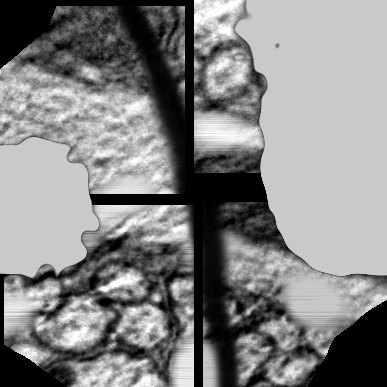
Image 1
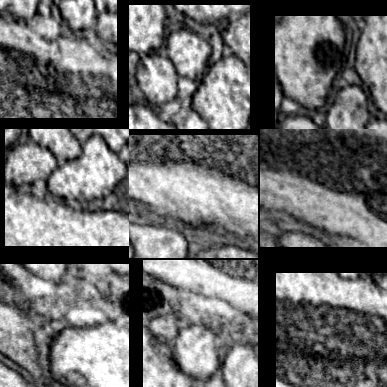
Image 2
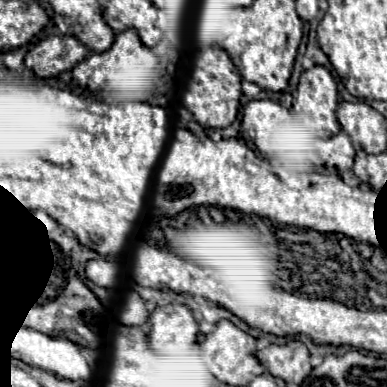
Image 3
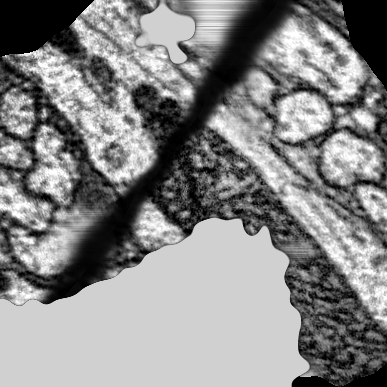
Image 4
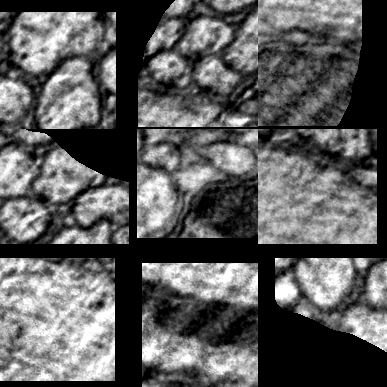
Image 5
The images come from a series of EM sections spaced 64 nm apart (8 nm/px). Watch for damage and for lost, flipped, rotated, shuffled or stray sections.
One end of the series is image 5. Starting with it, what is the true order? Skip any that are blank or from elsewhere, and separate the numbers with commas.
5, 1, 3, 4, 2

